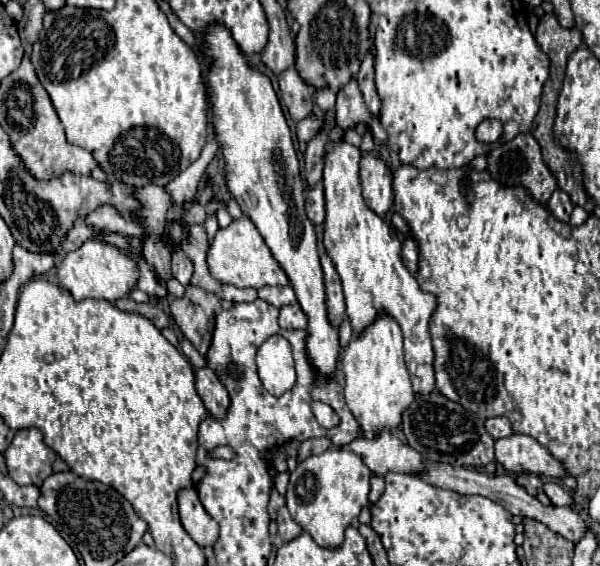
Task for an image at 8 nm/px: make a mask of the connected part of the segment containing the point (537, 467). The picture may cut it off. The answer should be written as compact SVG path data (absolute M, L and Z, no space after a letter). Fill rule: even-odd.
M510 435L504 439L496 439L496 461L510 473L536 473L552 479L560 479L566 475L562 463L552 459L536 439L528 435Z

